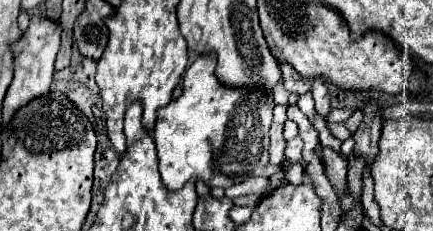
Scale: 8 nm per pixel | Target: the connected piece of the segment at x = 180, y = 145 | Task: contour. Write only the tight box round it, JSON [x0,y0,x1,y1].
[154,55,276,191]

